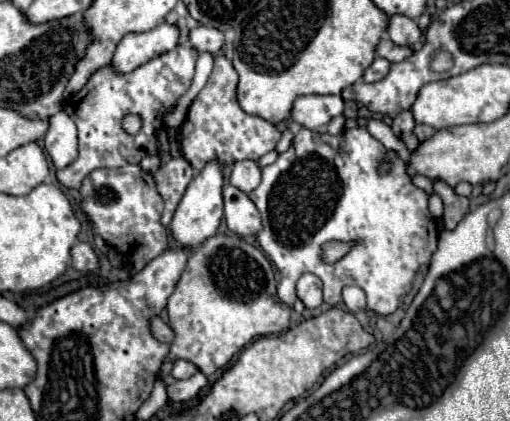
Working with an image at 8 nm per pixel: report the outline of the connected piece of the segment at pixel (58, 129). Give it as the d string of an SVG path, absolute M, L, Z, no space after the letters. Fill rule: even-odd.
M63 110L49 118L49 130L43 138L45 150L49 152L57 168L69 166L77 158L77 126Z

